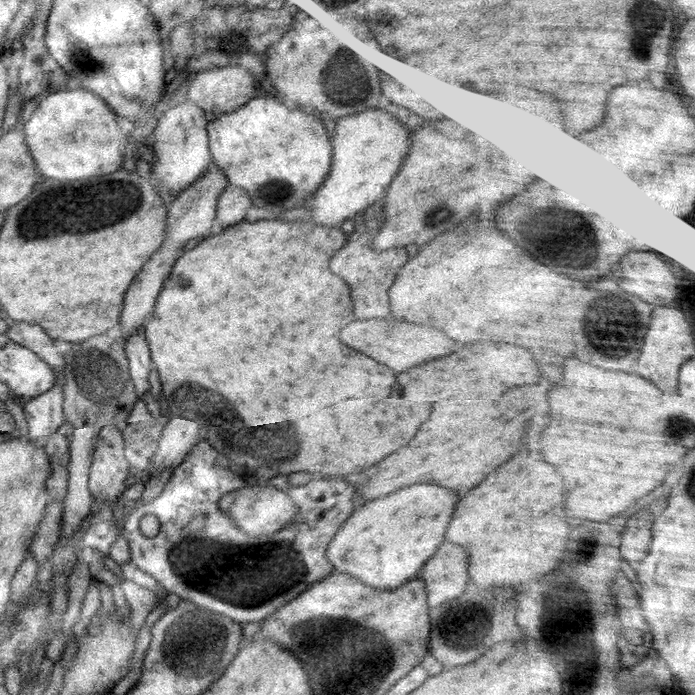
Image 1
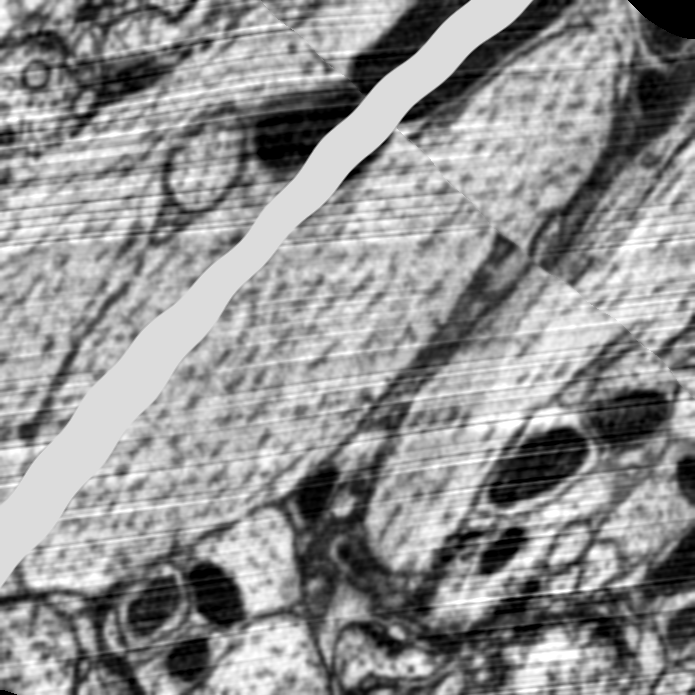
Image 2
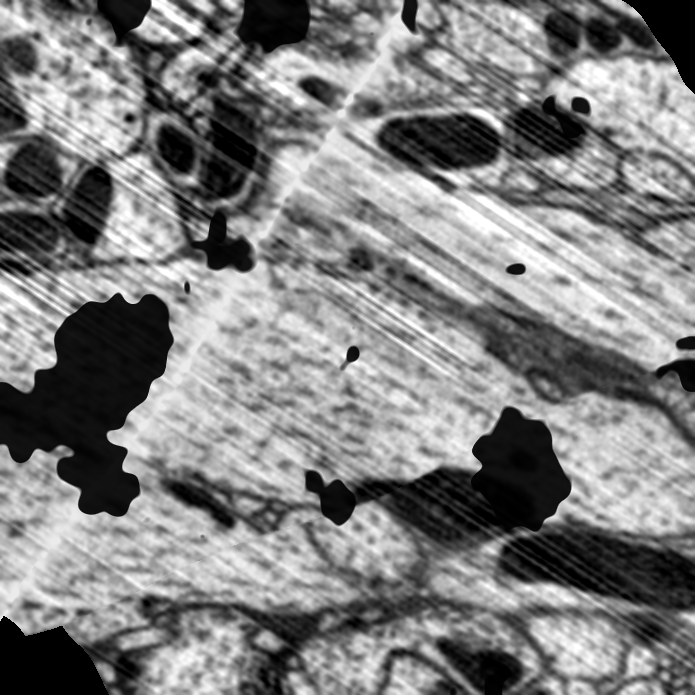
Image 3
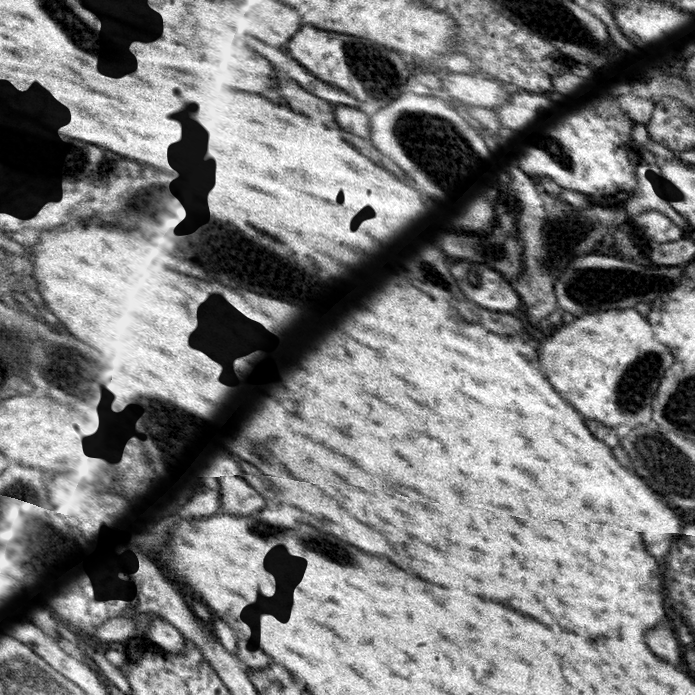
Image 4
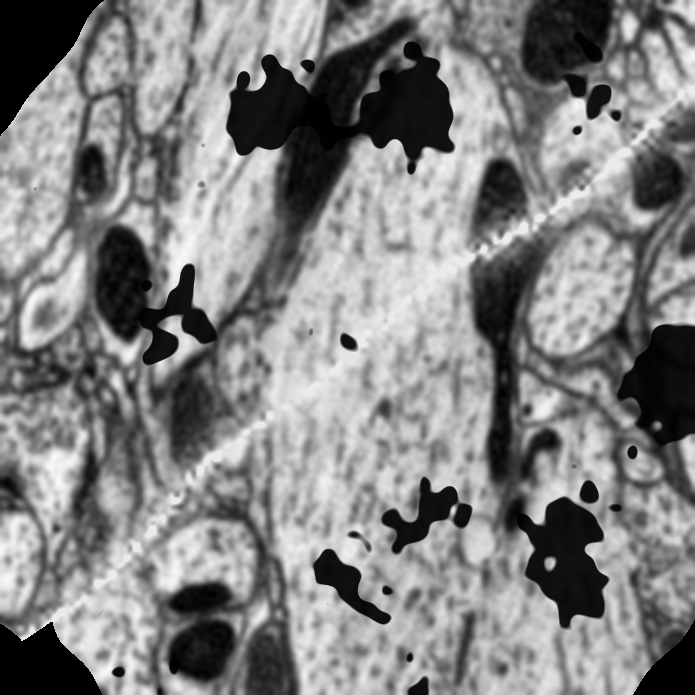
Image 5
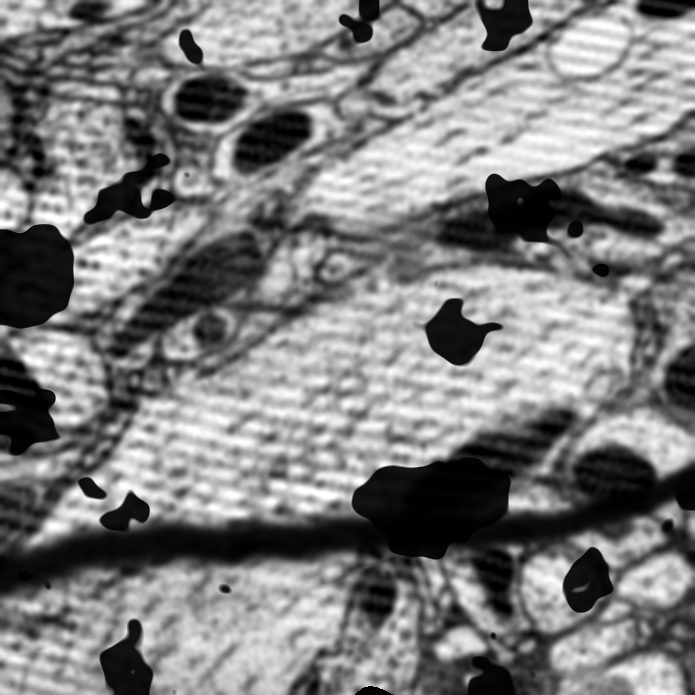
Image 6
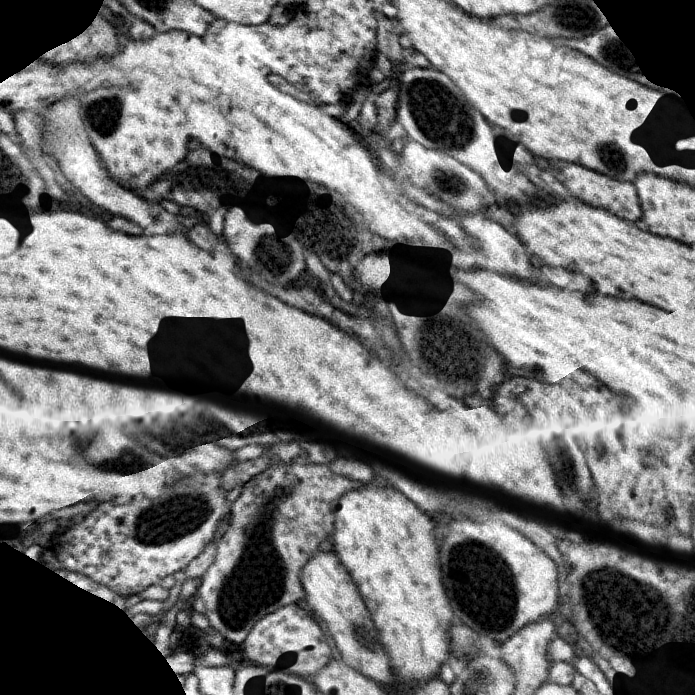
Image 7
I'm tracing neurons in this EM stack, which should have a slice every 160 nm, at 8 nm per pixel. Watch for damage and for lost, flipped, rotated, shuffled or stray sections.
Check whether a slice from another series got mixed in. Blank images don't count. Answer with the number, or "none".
1

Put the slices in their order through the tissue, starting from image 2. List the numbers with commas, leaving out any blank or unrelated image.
2, 3, 4, 5, 6, 7

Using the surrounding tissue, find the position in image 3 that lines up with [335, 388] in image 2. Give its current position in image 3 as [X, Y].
[303, 317]

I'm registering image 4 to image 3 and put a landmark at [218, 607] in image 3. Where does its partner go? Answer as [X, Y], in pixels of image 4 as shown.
[219, 633]

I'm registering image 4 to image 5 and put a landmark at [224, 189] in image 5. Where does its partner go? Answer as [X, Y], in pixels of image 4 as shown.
[320, 198]

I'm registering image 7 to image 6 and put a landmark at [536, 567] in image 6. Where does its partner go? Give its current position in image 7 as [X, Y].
[296, 615]

